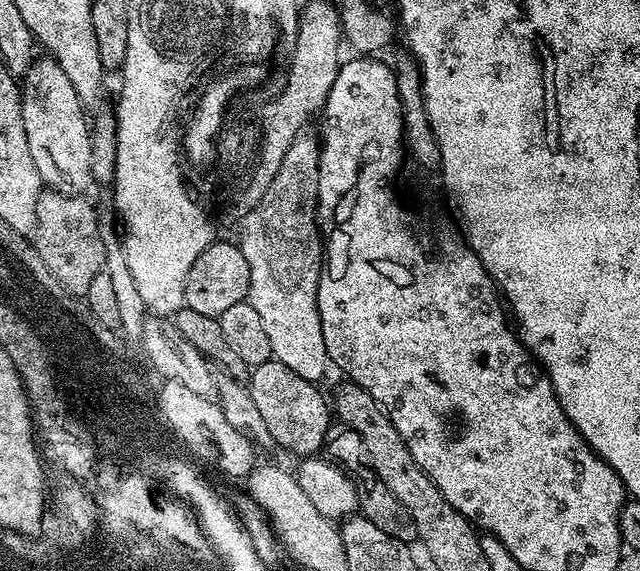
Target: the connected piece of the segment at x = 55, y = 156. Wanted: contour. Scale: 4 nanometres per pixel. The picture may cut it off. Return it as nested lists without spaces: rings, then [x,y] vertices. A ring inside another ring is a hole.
[[[39,57],[29,67],[21,85],[22,119],[31,156],[42,184],[64,195],[81,195],[92,184],[91,131],[85,119],[84,104],[58,63]]]

